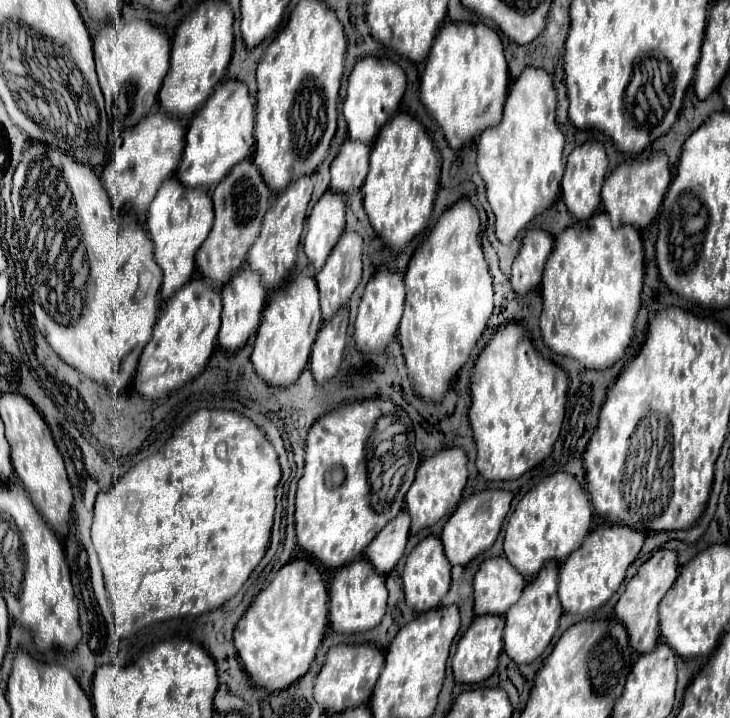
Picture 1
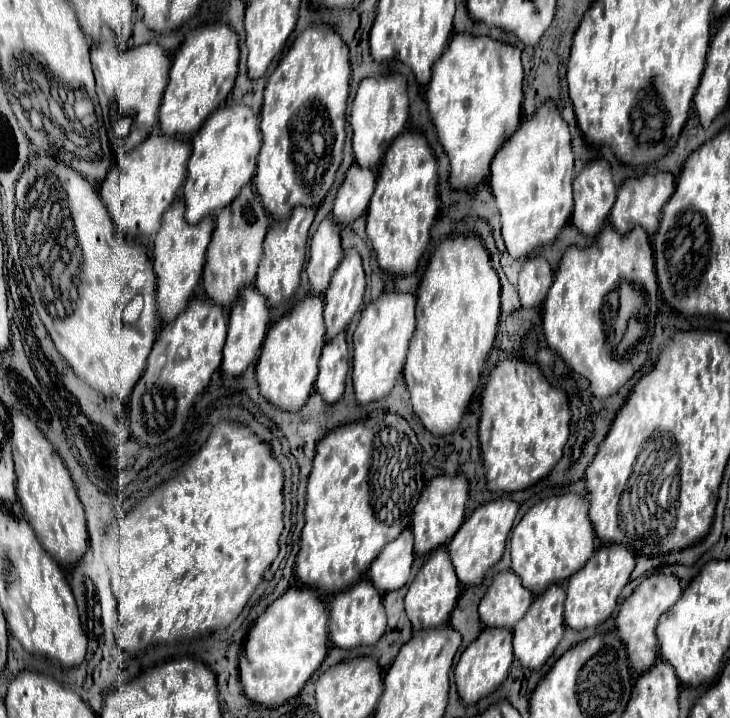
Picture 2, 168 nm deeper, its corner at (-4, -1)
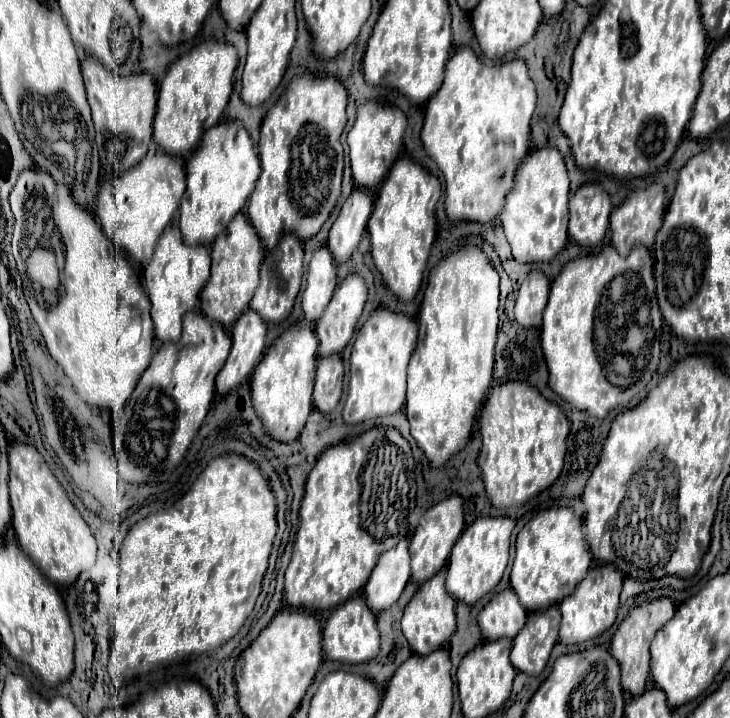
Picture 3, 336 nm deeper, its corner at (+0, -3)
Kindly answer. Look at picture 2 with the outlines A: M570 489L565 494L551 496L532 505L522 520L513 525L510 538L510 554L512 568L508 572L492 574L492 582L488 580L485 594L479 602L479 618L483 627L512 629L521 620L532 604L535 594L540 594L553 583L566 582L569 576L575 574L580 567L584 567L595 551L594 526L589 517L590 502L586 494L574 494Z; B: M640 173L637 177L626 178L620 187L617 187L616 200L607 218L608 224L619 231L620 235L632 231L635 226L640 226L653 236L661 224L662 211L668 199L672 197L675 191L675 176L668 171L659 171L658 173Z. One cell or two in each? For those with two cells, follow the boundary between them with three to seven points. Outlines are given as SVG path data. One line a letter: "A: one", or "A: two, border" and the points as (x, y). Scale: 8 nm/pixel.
A: two, border (510, 570), (517, 575), (521, 583), (534, 595)
B: one

